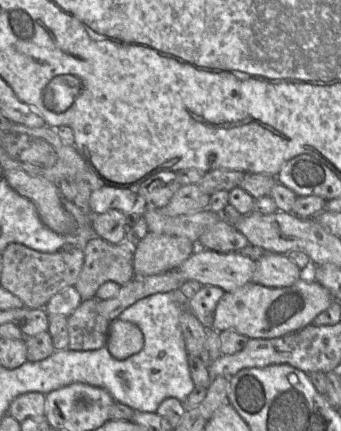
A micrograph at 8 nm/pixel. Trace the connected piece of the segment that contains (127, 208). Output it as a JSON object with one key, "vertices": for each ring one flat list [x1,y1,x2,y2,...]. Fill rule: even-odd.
{"vertices":[[103,185,92,191,89,205,94,215,104,213,110,209,117,209,126,214,137,209,137,193,130,189]]}

